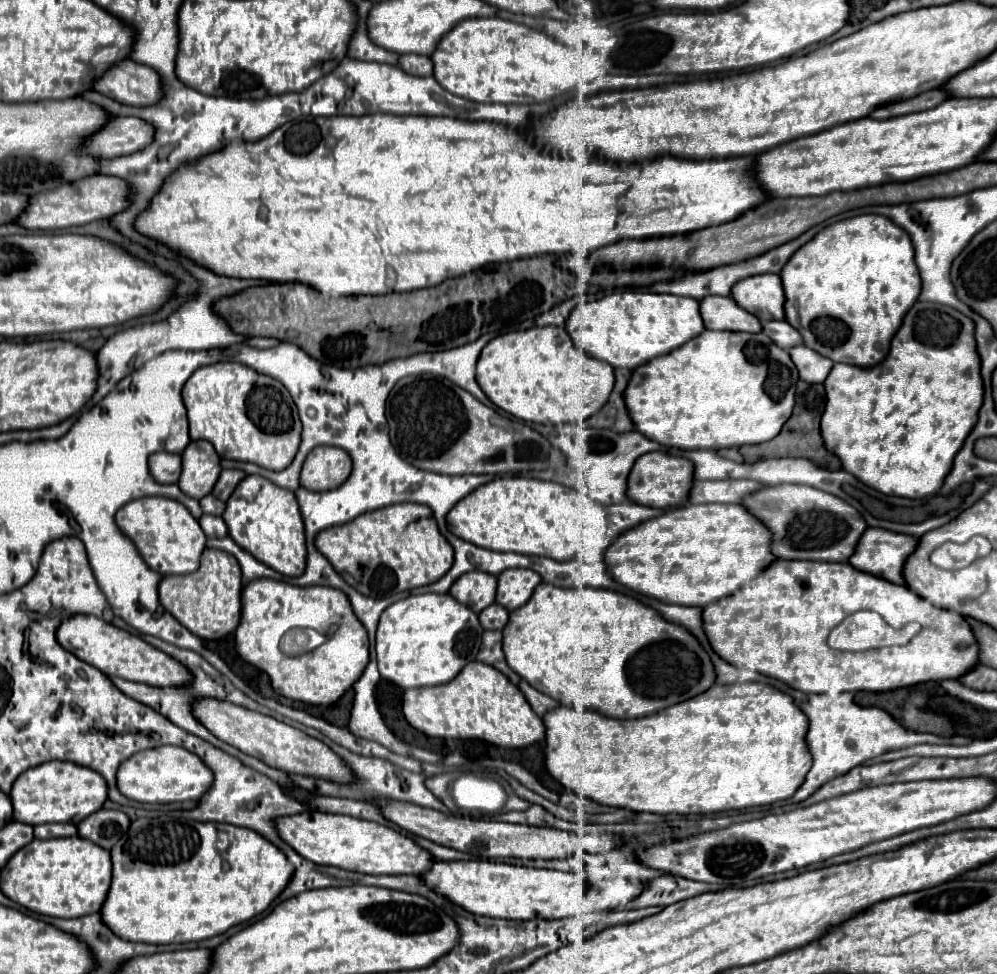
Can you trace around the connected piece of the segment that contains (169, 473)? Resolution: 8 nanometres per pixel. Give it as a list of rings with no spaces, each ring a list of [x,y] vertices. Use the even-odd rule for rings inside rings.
[[[170,452],[152,454],[148,460],[148,466],[150,466],[150,474],[160,484],[176,484],[182,474],[180,454],[170,454]]]

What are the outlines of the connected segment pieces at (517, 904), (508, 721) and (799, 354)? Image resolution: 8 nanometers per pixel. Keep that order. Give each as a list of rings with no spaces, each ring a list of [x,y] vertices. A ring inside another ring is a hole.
[[[466,860],[466,862],[438,862],[430,868],[422,878],[430,884],[430,888],[438,890],[442,896],[462,906],[464,910],[490,916],[490,918],[508,918],[508,920],[560,920],[570,918],[574,914],[586,912],[608,912],[622,904],[634,902],[644,890],[646,884],[642,880],[628,878],[610,878],[602,884],[586,884],[586,880],[574,872],[560,870],[544,870],[544,868],[526,868],[512,866],[488,860]],[[576,888],[586,888],[582,894],[576,894]]]
[[[482,662],[466,664],[448,684],[406,690],[402,712],[416,730],[434,738],[476,738],[502,748],[524,748],[546,736],[542,718],[532,712],[522,692],[502,672]]]
[[[800,344],[796,348],[790,350],[790,356],[800,372],[800,380],[808,382],[808,384],[820,384],[826,380],[826,376],[830,374],[834,362],[830,362],[828,358],[824,358],[822,354],[810,350],[808,346]]]

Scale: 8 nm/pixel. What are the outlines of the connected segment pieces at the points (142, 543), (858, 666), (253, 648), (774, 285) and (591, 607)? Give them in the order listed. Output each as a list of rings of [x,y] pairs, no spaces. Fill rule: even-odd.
[[[164,496],[138,498],[116,512],[116,524],[128,538],[132,538],[144,562],[162,576],[192,574],[200,568],[200,556],[206,550],[206,534],[198,520],[178,500]]]
[[[776,560],[750,588],[742,588],[718,604],[708,604],[704,608],[704,632],[712,648],[734,666],[746,666],[754,672],[762,672],[776,680],[786,682],[788,686],[808,692],[886,692],[904,686],[914,686],[922,682],[940,682],[940,680],[958,680],[978,666],[978,642],[968,626],[966,618],[954,610],[934,608],[920,596],[916,596],[906,586],[890,584],[884,578],[860,572],[846,564],[828,564],[828,562],[806,562],[806,560]],[[858,610],[874,610],[888,624],[894,624],[894,618],[910,618],[922,624],[922,630],[906,646],[890,646],[876,652],[842,652],[828,646],[828,634],[838,626],[846,616]]]
[[[260,578],[250,582],[248,586],[244,586],[242,590],[242,620],[240,626],[236,630],[236,652],[240,654],[242,660],[254,664],[256,668],[264,670],[270,680],[272,680],[272,688],[282,694],[288,696],[292,700],[300,700],[300,702],[308,702],[308,704],[336,704],[340,700],[340,696],[352,688],[352,684],[362,676],[366,664],[368,664],[368,636],[366,636],[366,628],[362,628],[362,622],[358,622],[356,614],[352,612],[350,600],[344,592],[336,590],[336,588],[328,588],[328,586],[292,586],[280,580],[272,580],[272,578]],[[330,620],[334,620],[338,624],[338,630],[316,650],[306,652],[302,656],[284,656],[278,650],[278,642],[284,636],[284,632],[288,632],[290,628],[320,628],[326,632],[326,626],[330,626]]]
[[[750,276],[732,288],[732,298],[750,314],[764,320],[784,320],[784,290],[780,276]]]
[[[542,582],[530,602],[514,612],[504,628],[504,654],[514,672],[532,688],[570,708],[596,710],[610,718],[642,718],[706,692],[716,682],[710,656],[696,636],[664,620],[654,608],[614,590],[558,588]]]

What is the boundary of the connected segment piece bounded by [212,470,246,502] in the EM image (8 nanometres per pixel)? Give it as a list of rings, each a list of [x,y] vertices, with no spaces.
[[[222,470],[220,478],[218,478],[218,484],[214,486],[212,494],[218,496],[218,500],[226,502],[226,500],[232,496],[232,492],[236,490],[236,486],[238,486],[244,478],[246,478],[246,474],[244,474],[242,470]]]

